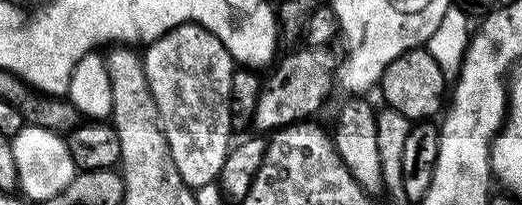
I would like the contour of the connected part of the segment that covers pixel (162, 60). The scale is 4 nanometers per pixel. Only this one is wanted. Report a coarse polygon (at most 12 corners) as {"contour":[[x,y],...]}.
{"contour":[[199,23],[145,48],[180,177],[213,184],[232,148],[234,58]]}

